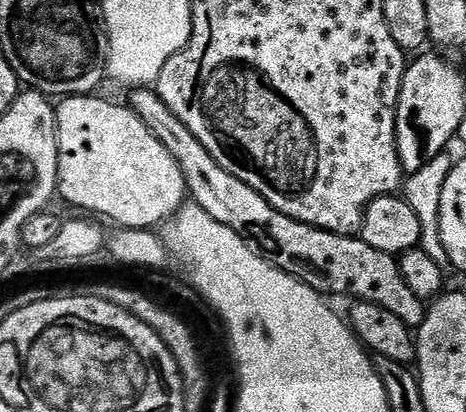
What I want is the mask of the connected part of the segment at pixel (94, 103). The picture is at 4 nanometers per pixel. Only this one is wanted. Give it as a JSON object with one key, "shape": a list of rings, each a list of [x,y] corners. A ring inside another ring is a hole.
{"shape":[[[72,95],[56,106],[58,198],[83,211],[104,215],[123,229],[158,228],[188,198],[185,177],[169,149],[153,137],[130,106],[118,107],[107,99],[95,98],[99,97]]]}

